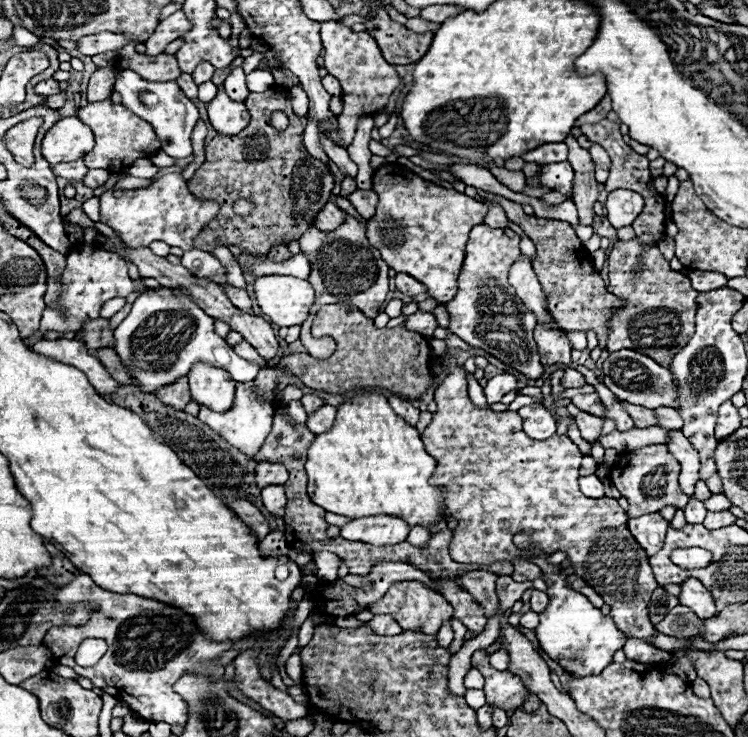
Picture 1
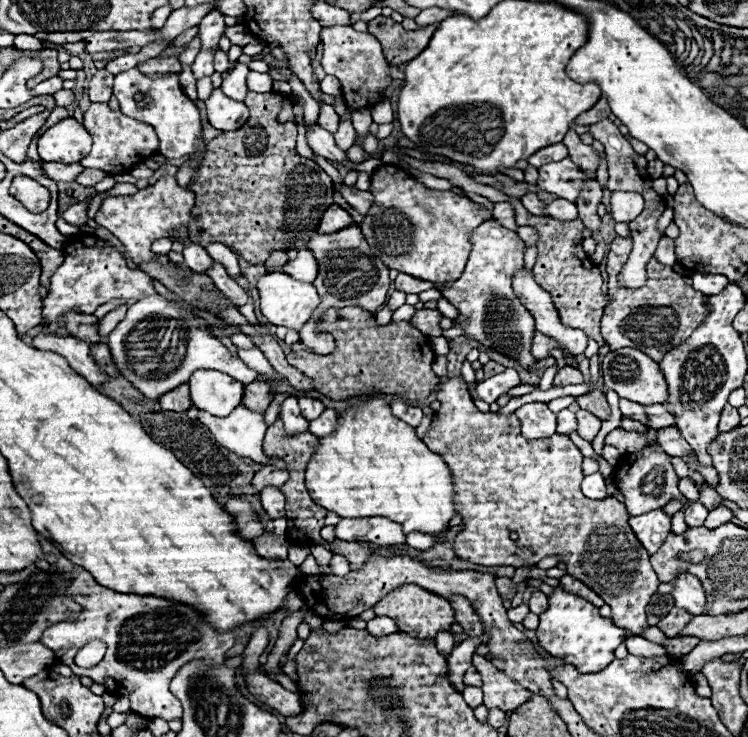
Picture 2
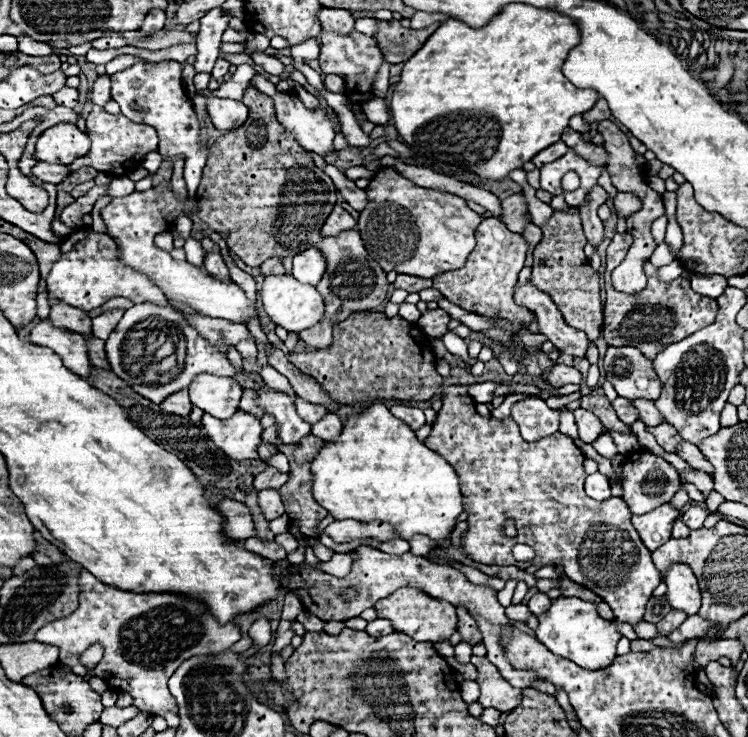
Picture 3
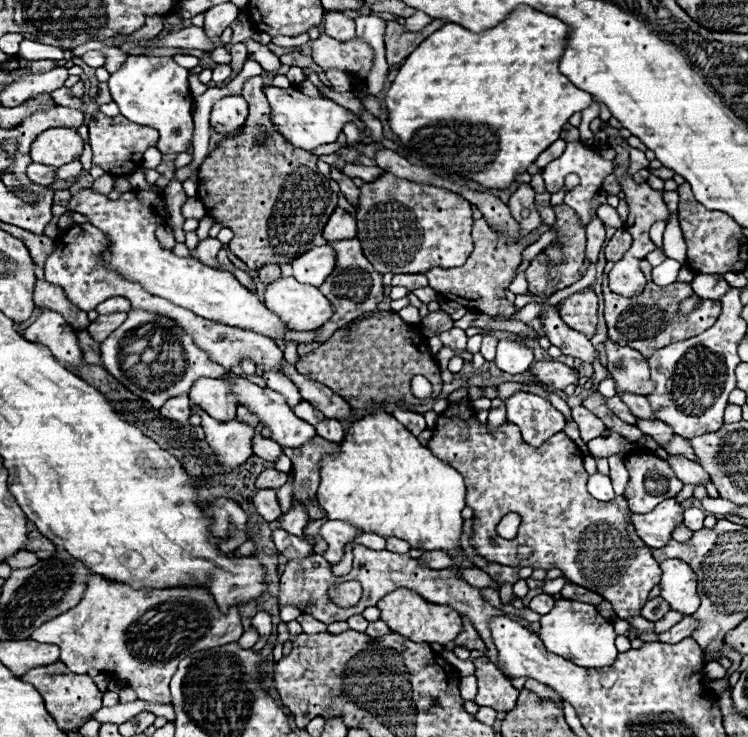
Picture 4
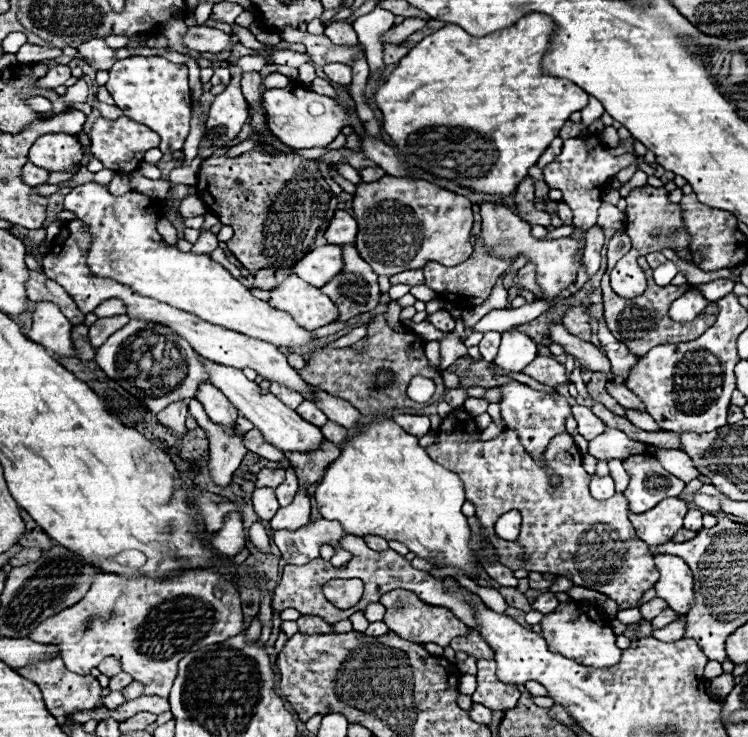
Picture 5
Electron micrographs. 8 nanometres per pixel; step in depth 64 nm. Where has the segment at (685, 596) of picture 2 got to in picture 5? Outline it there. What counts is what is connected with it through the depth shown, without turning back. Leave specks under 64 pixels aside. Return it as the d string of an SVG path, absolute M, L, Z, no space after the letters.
M670 554L656 556L656 568L660 570L660 580L656 582L656 596L666 600L670 608L678 614L686 614L694 604L694 576L688 564Z

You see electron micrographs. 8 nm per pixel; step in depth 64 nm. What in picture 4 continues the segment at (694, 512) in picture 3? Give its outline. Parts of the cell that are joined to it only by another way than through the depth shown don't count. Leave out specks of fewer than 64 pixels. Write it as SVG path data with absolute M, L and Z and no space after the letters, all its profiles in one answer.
M688 508L686 512L684 512L684 526L688 526L690 530L700 530L702 528L702 522L704 522L704 518L706 518L708 514L702 510L702 508Z

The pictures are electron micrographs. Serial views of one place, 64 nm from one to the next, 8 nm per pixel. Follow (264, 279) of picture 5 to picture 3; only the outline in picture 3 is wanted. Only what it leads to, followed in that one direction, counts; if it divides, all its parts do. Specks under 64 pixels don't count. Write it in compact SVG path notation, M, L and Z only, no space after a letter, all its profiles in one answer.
M272 258L272 260L266 260L262 266L262 274L264 276L272 276L272 274L284 274L286 270L284 270L284 266L282 266L282 260L278 260L278 258Z

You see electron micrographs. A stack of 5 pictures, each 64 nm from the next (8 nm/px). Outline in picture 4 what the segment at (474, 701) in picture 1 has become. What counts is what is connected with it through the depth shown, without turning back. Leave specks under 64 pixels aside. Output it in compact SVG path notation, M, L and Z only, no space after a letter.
M474 676L462 678L462 680L460 680L460 692L462 692L462 698L464 698L464 700L472 700L472 698L476 696L476 692L478 692L478 688L476 688L476 678L474 678Z

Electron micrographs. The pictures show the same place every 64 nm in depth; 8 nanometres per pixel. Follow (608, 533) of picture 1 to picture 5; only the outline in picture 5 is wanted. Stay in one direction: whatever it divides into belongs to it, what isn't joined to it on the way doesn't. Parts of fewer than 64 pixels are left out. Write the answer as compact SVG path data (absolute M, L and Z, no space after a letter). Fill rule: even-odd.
M454 408L446 418L442 418L438 436L432 446L428 446L428 454L442 464L444 468L456 472L466 488L466 500L476 506L476 518L484 528L484 538L492 544L494 554L502 564L512 570L526 568L528 572L554 572L558 576L566 576L578 586L596 590L606 594L610 600L618 604L618 610L638 608L638 602L646 590L650 590L658 582L658 570L654 568L654 556L650 546L638 540L630 520L628 520L628 500L622 494L614 494L612 500L594 500L588 492L590 474L582 468L582 458L578 446L574 444L568 432L562 432L550 440L546 452L542 454L542 462L534 460L520 444L518 434L514 430L504 430L496 438L482 442L480 430L474 422L474 416L464 408ZM552 476L560 478L558 486L552 486ZM518 510L522 514L522 528L516 542L508 542L496 536L494 524L496 520L510 512ZM522 546L526 550L526 560L520 558Z

